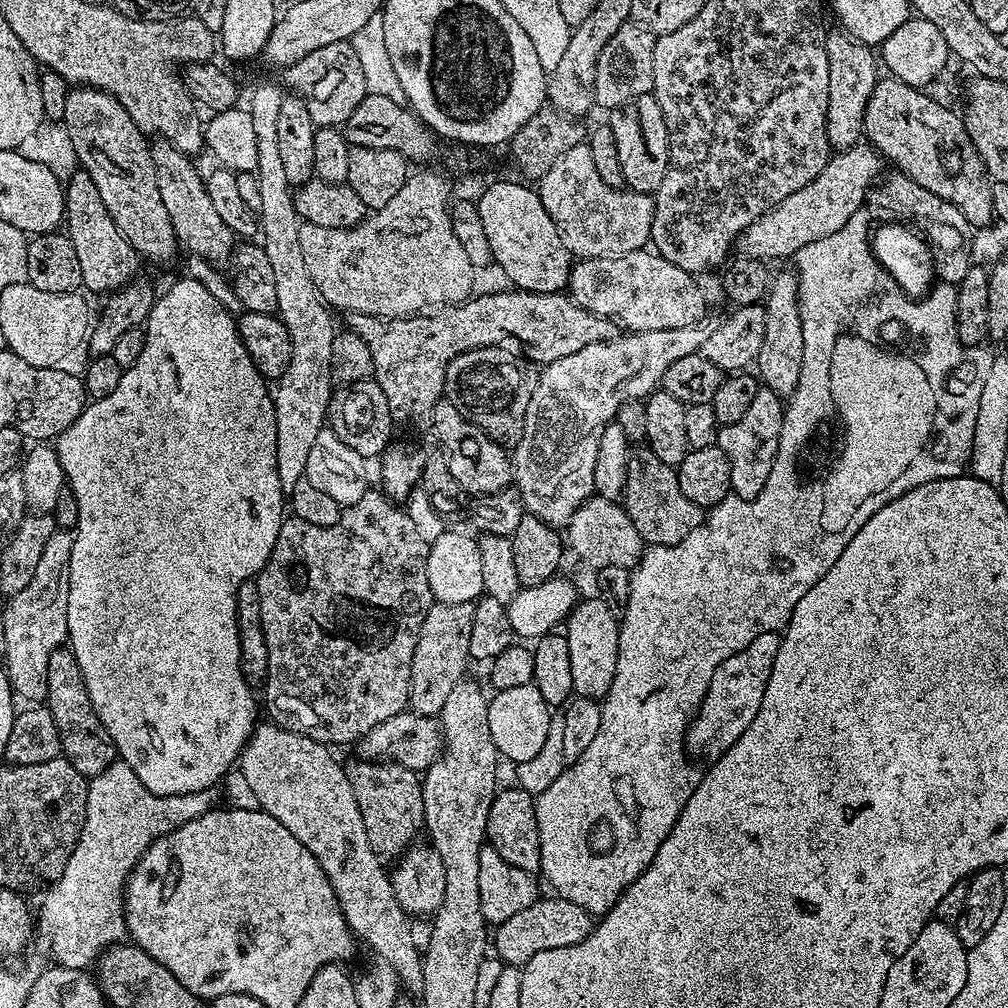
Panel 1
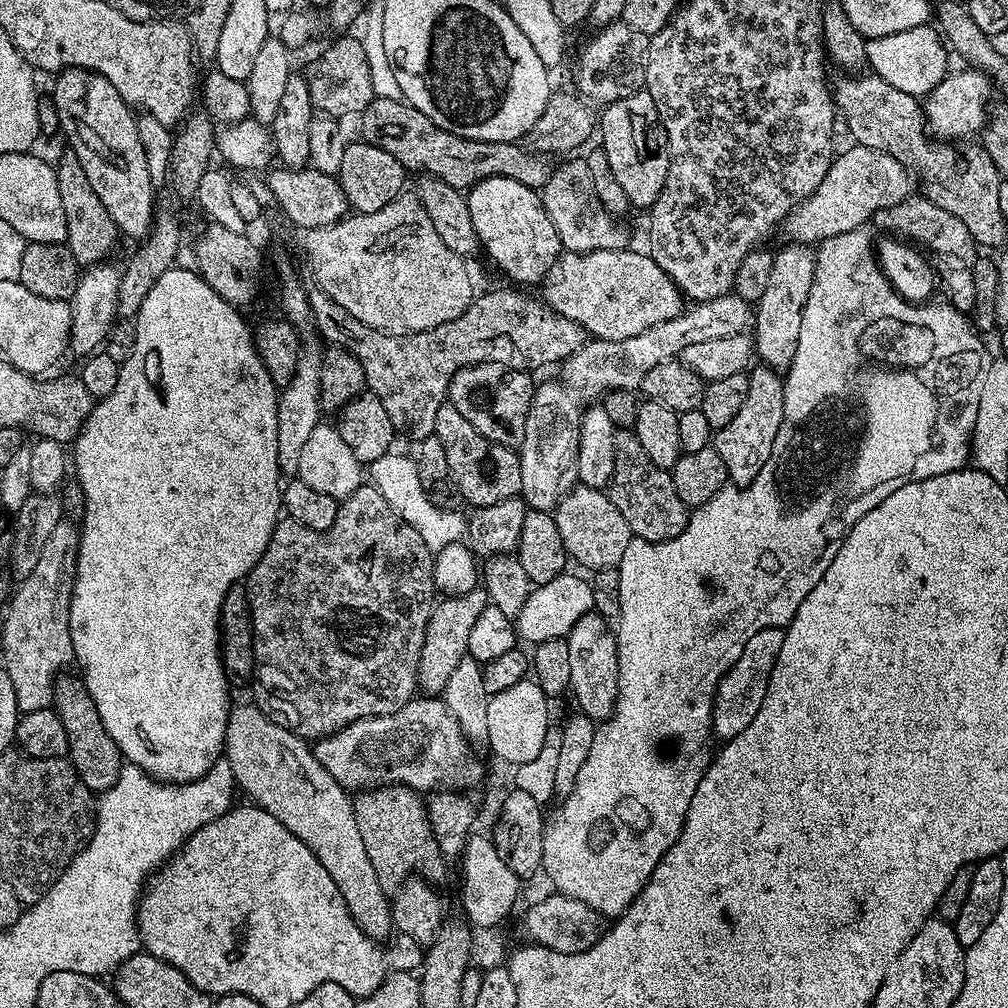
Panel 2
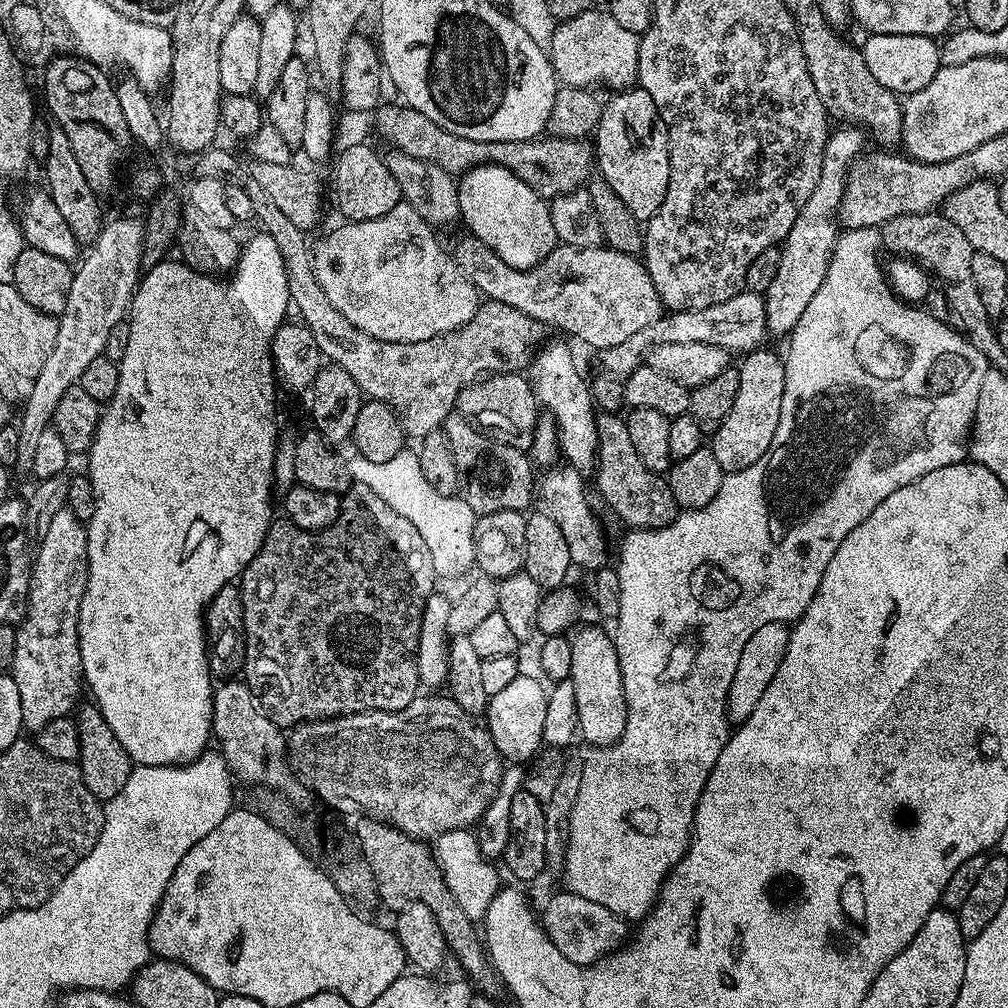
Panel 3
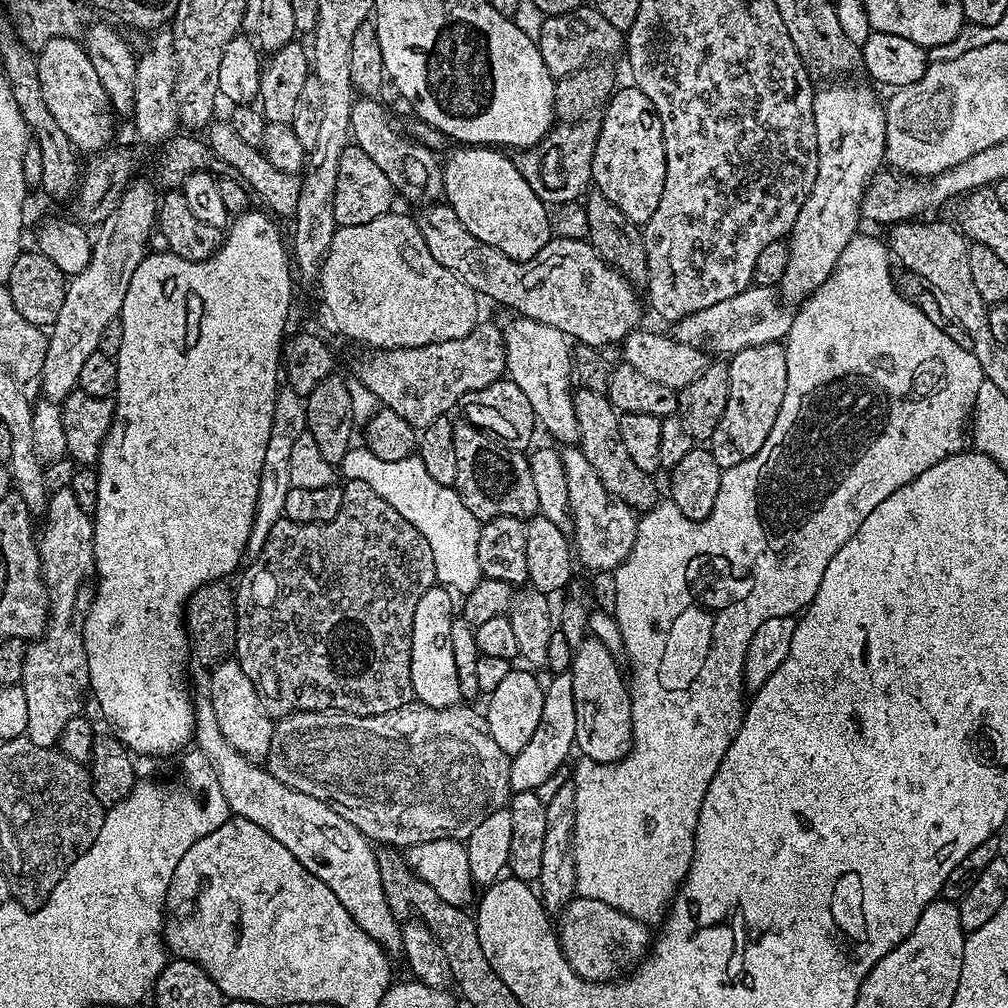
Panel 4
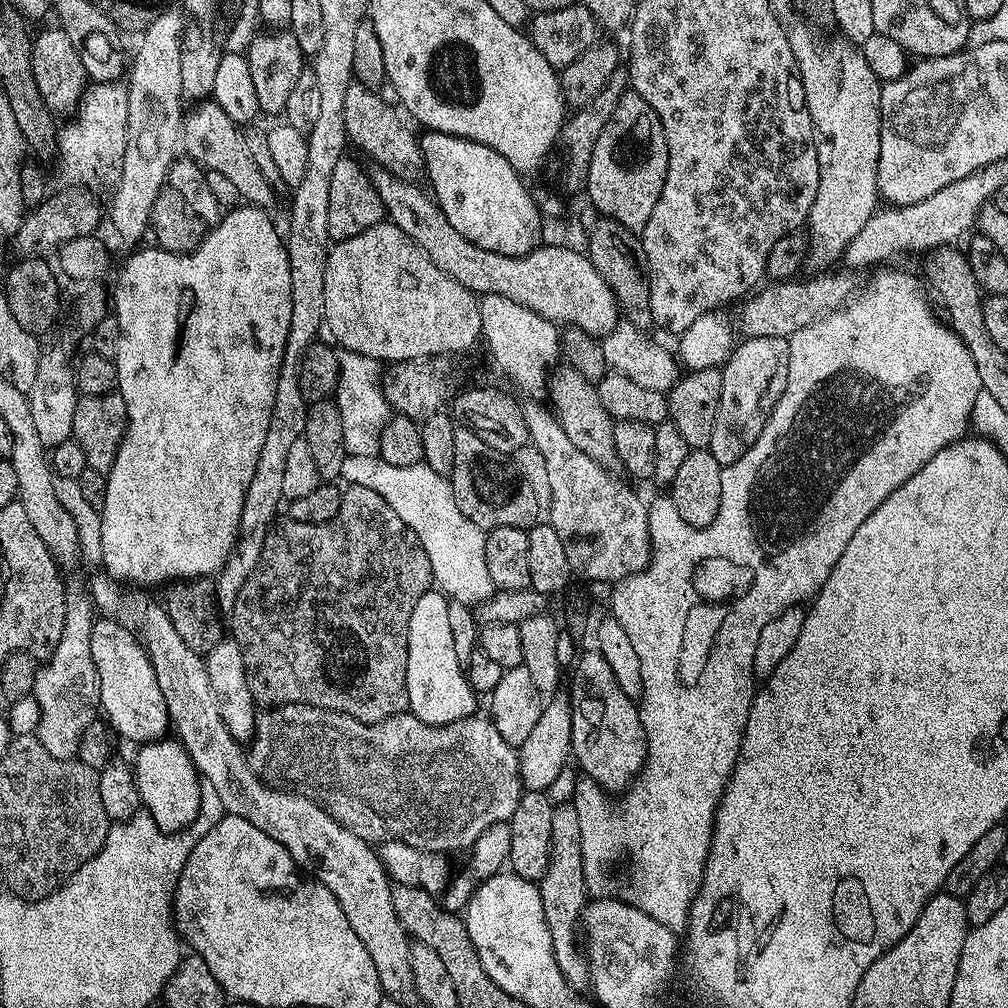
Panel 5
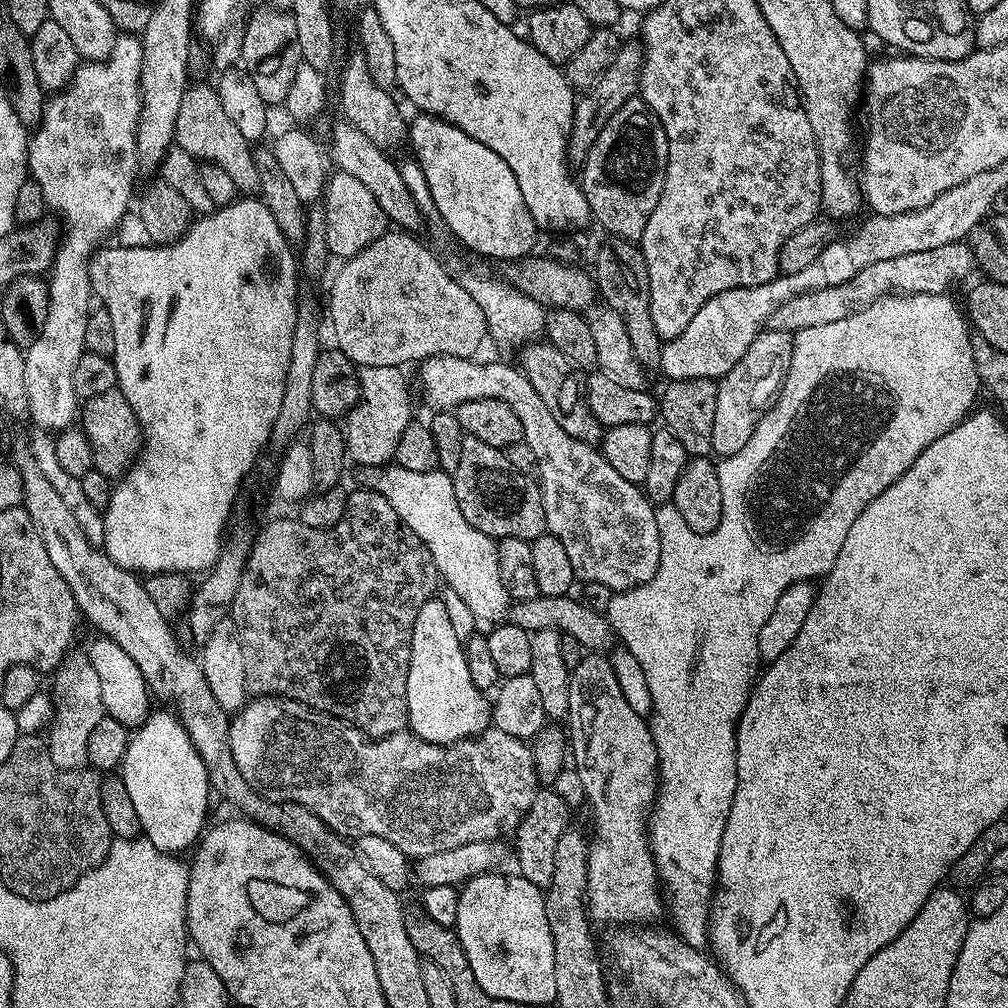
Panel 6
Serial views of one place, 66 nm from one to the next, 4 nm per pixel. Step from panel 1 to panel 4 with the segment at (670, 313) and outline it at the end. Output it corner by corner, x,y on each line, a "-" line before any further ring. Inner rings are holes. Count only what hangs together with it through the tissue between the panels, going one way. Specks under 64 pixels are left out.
437,202
419,209
420,213
415,213
414,219
418,230
422,234
422,238
426,238
426,250
430,250
430,254
434,254
437,262
442,262
442,266
446,266
446,270
450,270
462,282
466,282
466,286
470,286
472,291
481,297
489,296
496,304
501,304
504,308
509,308
512,314
516,316
525,316
534,322
546,322
546,326
554,326
554,330
562,330
562,334
566,334
573,341
588,344
591,348
601,350
607,349
607,344
619,345
628,333
637,327
636,324
640,320
640,300
636,297
637,289
629,282
623,274
618,270
614,270
609,266
599,254
592,249
591,244
584,240
575,240
574,238
566,238
565,236
556,236
546,242
546,246
542,246
542,250
538,250
538,254
534,254
534,258
529,260
515,260
514,258
506,258
506,254
502,254
502,250
494,250
494,246
486,246
486,242
478,242
478,238
474,238
474,234
470,234
470,230
466,230
466,226
462,226
462,222
458,222
458,218
454,214
454,210
447,202

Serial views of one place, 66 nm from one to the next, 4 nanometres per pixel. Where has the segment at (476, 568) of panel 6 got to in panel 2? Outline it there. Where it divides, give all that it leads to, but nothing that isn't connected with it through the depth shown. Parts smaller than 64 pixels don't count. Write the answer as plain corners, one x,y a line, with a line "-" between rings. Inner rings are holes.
389,454
374,461
370,466
371,483
382,494
382,498
386,498
388,505
400,515
401,520
414,526
414,530
418,530
418,534
422,538
422,542
426,542
429,552
439,554
444,549
451,549
453,546
459,545
460,539
463,541
466,536
465,517
463,515
460,517
459,511
434,506
434,502
430,502
430,498
426,498
426,490
422,490
415,459
411,455
396,455

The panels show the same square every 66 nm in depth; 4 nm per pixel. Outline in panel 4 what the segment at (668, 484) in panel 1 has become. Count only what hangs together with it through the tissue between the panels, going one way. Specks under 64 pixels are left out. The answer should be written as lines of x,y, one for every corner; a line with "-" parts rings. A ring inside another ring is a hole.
580,386
575,389
572,405
576,415
576,435
580,453
594,466
598,478
602,478
602,486
614,497
626,502
633,510
647,510
658,502
656,484
649,473
638,470
633,459
622,442
620,429
621,413
609,402
607,395

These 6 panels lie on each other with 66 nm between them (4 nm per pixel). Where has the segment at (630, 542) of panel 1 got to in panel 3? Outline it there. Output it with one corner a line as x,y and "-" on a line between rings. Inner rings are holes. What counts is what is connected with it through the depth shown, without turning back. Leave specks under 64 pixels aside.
556,466
551,469
552,472
544,480
544,485
539,485
538,496
544,499
542,504
543,511
548,513
554,522
558,522
558,530
566,538
566,546
570,546
570,558
577,569
588,568
595,570
605,567
606,560
604,555
607,554
608,548
604,545
604,532
600,529
600,524
596,521
596,516
592,513
592,504
588,501
588,496
584,493
584,480
581,469
560,468

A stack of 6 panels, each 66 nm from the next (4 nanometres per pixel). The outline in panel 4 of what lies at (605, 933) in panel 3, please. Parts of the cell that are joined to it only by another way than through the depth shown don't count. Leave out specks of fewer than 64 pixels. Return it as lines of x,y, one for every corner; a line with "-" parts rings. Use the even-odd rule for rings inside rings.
581,895
573,898
558,916
560,949
584,980
608,982
621,975
620,968
636,968
650,948
648,931
649,925
622,914
614,906

